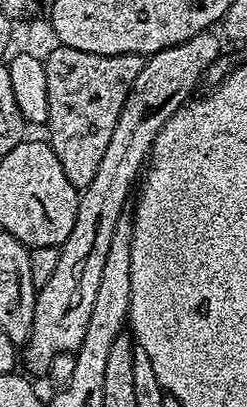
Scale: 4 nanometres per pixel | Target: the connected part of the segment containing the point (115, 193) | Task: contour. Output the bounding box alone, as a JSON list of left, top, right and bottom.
[20,30,223,377]

